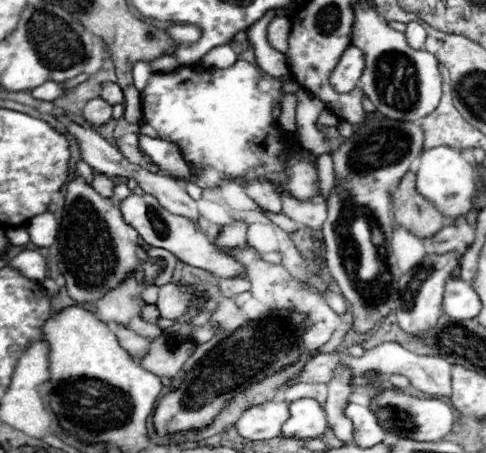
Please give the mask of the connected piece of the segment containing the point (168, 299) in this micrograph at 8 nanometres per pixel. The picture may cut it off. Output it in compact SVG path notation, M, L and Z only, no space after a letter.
M168 284L168 288L160 288L158 294L158 310L162 318L178 318L180 314L184 314L188 308L192 308L192 302L196 300L196 294L186 292L182 286L176 284Z

